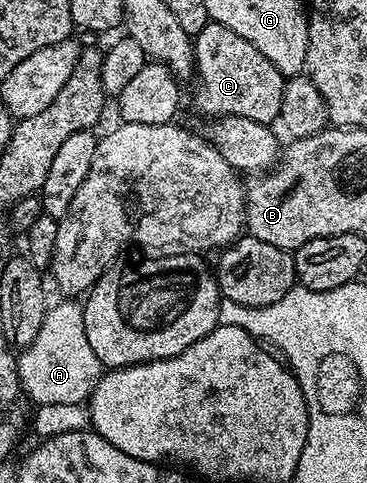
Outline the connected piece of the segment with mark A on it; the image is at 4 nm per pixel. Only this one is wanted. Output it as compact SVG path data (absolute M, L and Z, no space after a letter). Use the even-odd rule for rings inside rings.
M75 300L54 303L44 316L33 344L26 345L22 352L17 358L20 387L36 405L80 405L90 397L95 381L103 373L100 359L90 349L89 338L85 335L82 305Z

